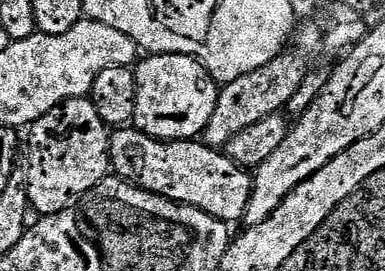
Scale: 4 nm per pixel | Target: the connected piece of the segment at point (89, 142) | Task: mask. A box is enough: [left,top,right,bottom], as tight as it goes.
[26,97,110,215]

